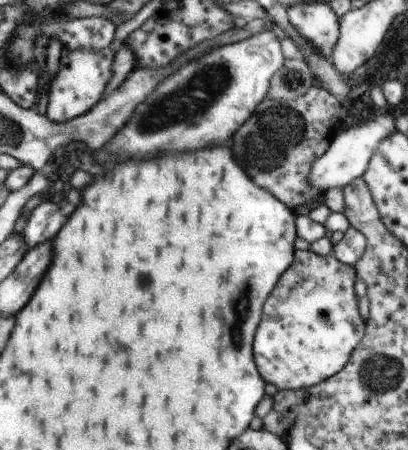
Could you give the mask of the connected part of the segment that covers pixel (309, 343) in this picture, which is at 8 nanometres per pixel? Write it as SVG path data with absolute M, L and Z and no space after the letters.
M295 250L295 260L293 260L293 264L283 272L281 278L279 278L279 282L277 282L275 288L273 288L271 294L267 297L265 304L262 306L262 317L256 330L257 334L254 336L252 348L255 356L255 364L257 364L257 370L259 370L259 374L263 376L265 382L274 384L278 389L293 391L323 383L324 380L337 375L337 372L343 370L347 362L349 362L353 350L359 345L363 336L365 336L366 330L365 316L361 316L361 296L357 296L358 279L356 271L357 268L344 264L343 261L336 260L333 254L323 256L315 254L315 252L311 250Z

